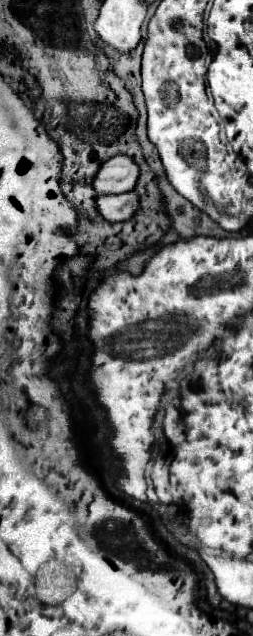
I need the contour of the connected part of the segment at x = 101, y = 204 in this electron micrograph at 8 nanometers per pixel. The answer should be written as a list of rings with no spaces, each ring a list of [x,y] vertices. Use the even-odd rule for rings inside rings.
[[[125,192],[125,194],[111,194],[111,196],[99,196],[97,198],[97,212],[107,222],[123,222],[129,220],[137,210],[137,194]]]

